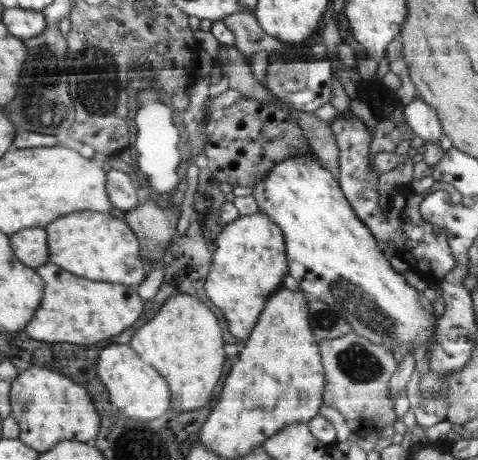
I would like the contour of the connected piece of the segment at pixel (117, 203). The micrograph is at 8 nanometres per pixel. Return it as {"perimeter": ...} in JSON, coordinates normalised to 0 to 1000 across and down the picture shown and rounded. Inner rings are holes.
{"perimeter":[[[232,367],[224,380],[224,415],[236,452],[255,465],[282,454],[291,446],[287,426],[293,417],[276,383],[249,367]]]}

